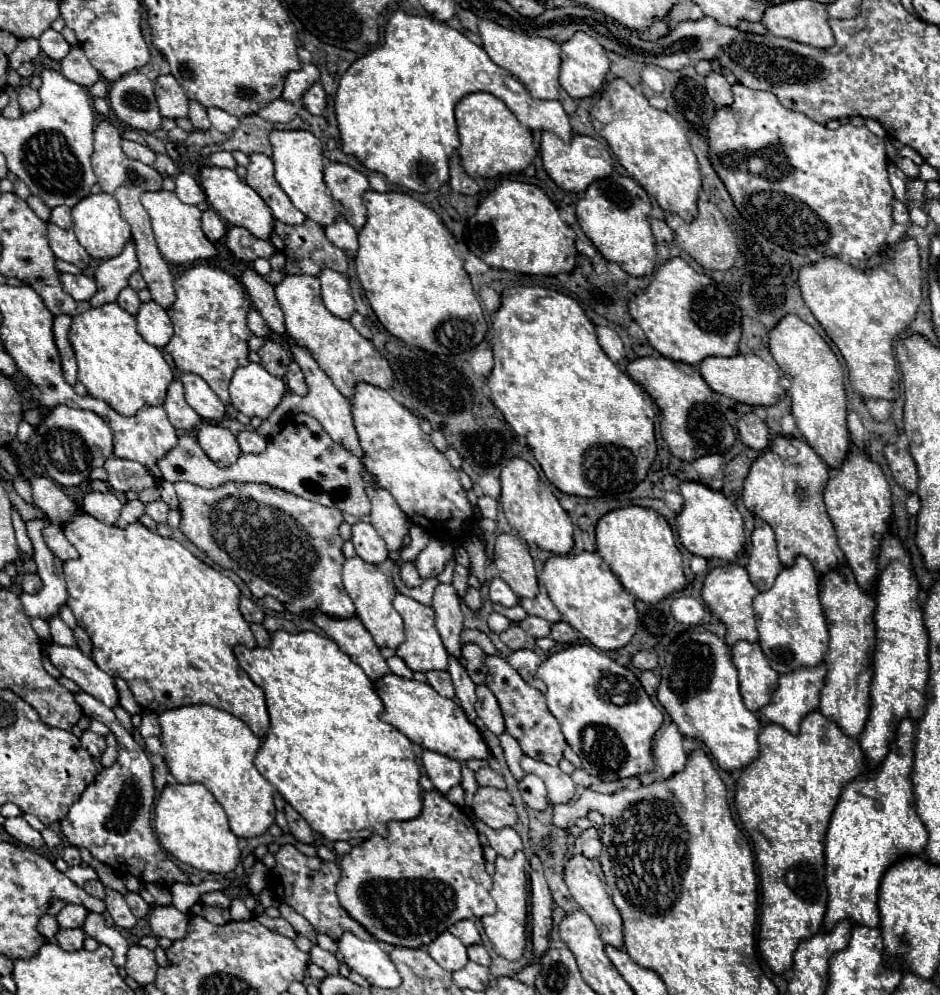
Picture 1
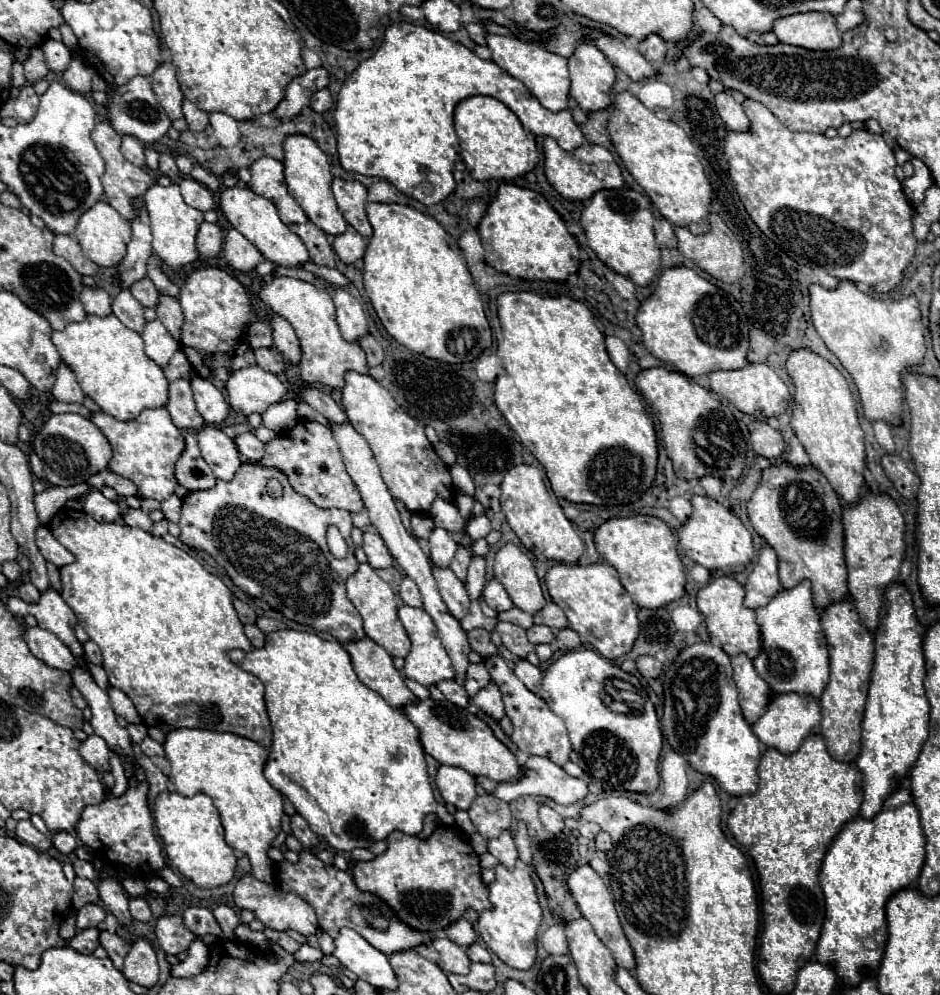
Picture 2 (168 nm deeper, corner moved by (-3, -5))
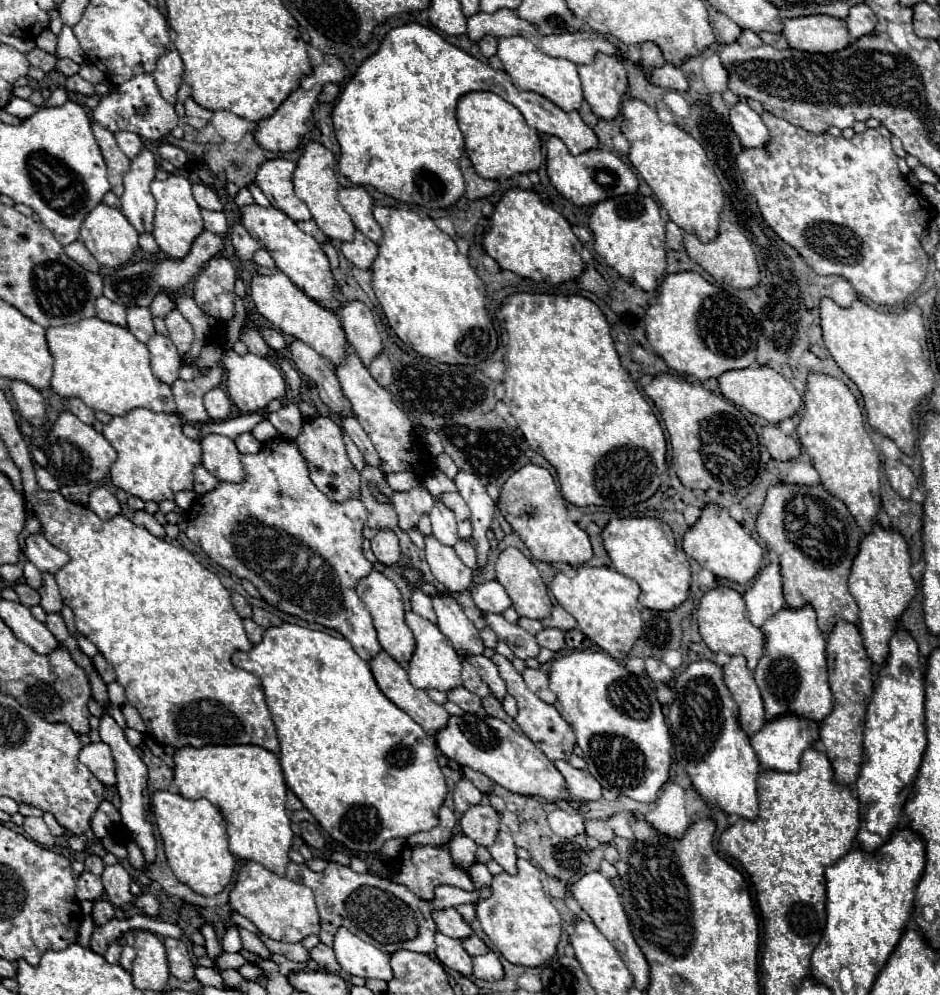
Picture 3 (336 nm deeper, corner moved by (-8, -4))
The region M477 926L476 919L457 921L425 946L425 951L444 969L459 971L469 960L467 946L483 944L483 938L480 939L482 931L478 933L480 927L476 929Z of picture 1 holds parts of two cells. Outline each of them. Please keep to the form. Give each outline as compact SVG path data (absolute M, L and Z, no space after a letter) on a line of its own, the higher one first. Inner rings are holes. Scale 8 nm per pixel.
M463 919L451 925L447 930L452 933L452 935L455 935L455 937L458 937L464 945L483 944L483 938L480 939L482 931L478 933L480 927L476 929L477 926L478 923L476 919Z
M448 930L438 935L432 943L424 948L438 965L450 972L464 968L469 960L467 945L464 945L458 937L452 935Z

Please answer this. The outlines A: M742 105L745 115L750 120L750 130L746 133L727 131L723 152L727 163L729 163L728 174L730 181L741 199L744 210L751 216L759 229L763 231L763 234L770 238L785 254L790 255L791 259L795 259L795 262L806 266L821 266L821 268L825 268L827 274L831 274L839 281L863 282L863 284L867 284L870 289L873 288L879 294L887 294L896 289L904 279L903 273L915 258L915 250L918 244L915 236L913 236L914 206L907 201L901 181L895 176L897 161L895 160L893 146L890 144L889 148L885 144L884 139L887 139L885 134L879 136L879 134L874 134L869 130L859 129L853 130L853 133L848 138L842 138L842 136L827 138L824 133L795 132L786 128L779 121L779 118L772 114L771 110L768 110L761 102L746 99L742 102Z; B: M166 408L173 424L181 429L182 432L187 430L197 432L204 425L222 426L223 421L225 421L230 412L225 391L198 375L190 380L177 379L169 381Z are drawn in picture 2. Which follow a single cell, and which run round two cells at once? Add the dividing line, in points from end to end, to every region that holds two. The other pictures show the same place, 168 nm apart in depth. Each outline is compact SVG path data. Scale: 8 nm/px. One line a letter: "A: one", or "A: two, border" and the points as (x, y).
A: one
B: two, border (190, 380), (189, 383), (196, 410), (206, 424)

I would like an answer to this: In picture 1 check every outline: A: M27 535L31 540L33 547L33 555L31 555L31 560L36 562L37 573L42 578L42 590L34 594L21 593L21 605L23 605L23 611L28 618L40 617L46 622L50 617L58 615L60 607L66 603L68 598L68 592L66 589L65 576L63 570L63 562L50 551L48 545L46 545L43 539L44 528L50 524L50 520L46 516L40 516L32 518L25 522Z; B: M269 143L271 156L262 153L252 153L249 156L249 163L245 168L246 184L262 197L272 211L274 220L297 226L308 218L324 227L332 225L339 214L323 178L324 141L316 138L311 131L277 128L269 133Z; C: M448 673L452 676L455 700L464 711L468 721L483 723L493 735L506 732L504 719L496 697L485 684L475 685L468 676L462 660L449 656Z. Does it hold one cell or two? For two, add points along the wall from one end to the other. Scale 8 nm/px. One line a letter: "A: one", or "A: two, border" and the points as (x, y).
A: one
B: two, border (271, 156), (274, 178), (279, 187), (289, 200), (307, 217)
C: two, border (476, 686), (474, 689), (476, 695), (474, 708), (479, 720)

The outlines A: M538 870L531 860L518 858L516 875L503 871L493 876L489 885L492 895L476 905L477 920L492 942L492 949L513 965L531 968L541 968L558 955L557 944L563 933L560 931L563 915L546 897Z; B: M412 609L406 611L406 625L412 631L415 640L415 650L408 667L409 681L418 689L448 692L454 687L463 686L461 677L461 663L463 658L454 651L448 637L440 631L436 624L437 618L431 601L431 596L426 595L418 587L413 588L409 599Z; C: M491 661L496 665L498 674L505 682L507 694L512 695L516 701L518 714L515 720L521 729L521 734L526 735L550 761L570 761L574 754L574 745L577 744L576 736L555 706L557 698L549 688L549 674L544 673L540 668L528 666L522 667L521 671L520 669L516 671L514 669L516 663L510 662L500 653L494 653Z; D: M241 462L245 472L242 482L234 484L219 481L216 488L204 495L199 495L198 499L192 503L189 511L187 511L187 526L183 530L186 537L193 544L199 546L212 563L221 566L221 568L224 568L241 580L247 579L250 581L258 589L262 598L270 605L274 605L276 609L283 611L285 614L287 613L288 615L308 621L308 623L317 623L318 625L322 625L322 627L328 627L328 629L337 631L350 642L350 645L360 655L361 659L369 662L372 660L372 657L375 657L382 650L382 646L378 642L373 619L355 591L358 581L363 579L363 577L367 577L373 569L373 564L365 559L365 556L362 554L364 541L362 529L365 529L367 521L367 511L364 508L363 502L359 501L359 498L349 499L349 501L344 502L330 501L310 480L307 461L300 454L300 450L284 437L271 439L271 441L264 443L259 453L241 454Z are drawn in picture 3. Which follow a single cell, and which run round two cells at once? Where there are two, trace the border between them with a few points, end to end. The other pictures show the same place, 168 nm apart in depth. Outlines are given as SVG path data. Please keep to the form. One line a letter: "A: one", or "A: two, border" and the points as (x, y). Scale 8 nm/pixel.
A: one
B: two, border (410, 610), (423, 616), (435, 622)
C: two, border (521, 671), (521, 677), (525, 684), (541, 700), (554, 705)
D: one

